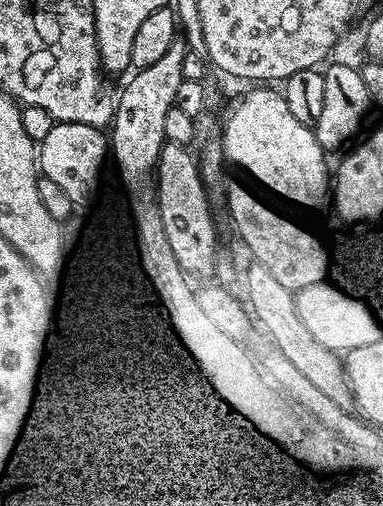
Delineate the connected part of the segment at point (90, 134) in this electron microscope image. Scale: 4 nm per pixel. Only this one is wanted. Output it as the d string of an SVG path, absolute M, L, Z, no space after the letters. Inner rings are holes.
M55 122L52 133L48 133L48 137L40 140L36 147L36 162L41 174L48 181L60 185L60 189L68 193L68 197L75 205L82 205L94 190L95 192L99 190L107 159L107 136L99 128L83 123ZM98 178L100 178L99 183Z

